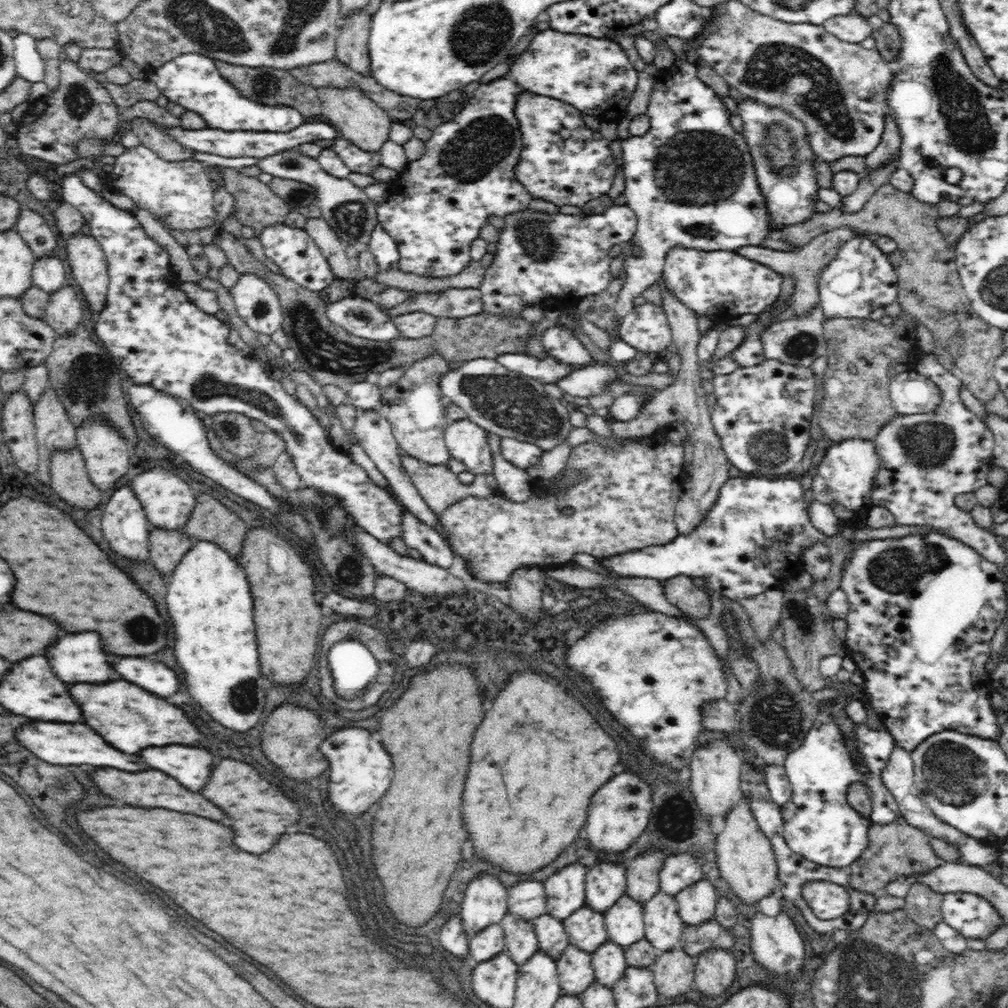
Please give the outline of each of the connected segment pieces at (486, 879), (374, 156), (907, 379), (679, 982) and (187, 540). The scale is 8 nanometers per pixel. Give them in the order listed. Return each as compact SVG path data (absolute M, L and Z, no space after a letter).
M480 874L468 884L460 914L469 938L488 925L500 924L508 909L508 895L506 886L490 874Z
M338 138L330 148L337 152L352 173L371 175L381 166L380 152L365 152L345 139Z
M916 370L898 373L889 387L889 398L895 414L927 413L940 404L941 393L937 385Z
M678 947L660 952L649 966L656 990L662 996L678 996L690 991L695 978L696 957Z
M158 527L151 529L150 541L150 558L164 574L171 574L194 543L194 539L182 529Z

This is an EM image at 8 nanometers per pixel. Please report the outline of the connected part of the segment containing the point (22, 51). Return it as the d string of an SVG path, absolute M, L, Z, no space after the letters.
M18 33L13 38L15 44L14 62L16 74L30 82L42 82L45 77L45 64L41 54L36 50L36 39L30 34Z

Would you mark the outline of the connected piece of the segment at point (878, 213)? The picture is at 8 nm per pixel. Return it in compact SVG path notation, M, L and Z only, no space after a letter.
M887 183L880 186L876 193L870 196L862 210L858 210L851 215L843 214L838 207L834 207L827 213L815 212L807 221L783 227L782 241L788 241L788 243L800 248L808 244L812 238L840 227L852 227L859 235L874 233L892 238L898 244L898 250L902 253L902 261L896 268L899 288L898 302L901 308L906 314L924 324L931 331L936 344L945 348L951 354L952 364L955 364L954 368L963 385L971 390L981 402L989 402L999 391L999 382L996 381L994 370L996 359L1002 356L1005 350L1002 341L1005 331L984 322L973 311L957 273L956 258L953 252L955 246L948 243L937 229L937 218L938 210L935 205L919 201L910 193L904 193Z

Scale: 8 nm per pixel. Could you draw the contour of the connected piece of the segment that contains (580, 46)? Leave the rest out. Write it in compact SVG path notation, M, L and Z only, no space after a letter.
M550 28L539 31L530 42L528 49L516 56L507 76L514 78L534 95L549 96L572 105L584 115L616 123L627 114L630 99L638 86L638 71L632 67L628 56L618 43L610 39L592 38L581 34L562 34Z

